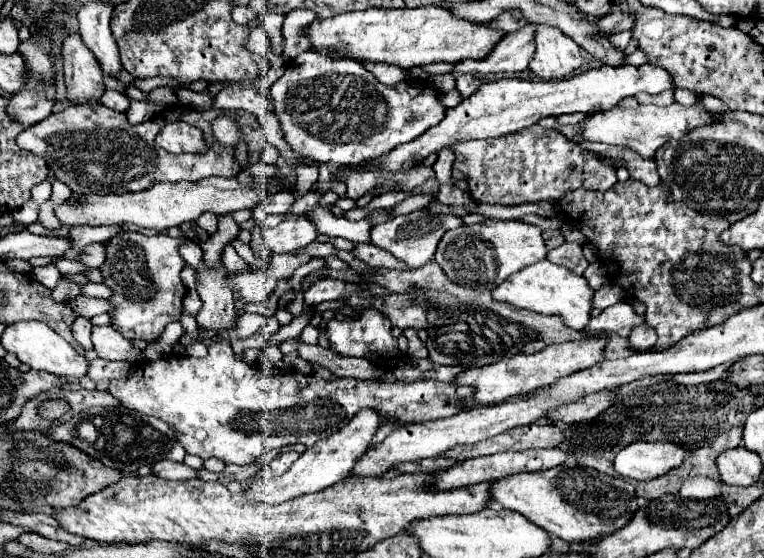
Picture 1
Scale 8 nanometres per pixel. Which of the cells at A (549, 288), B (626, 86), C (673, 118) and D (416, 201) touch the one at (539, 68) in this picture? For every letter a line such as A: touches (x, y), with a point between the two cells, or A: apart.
A: apart
B: touches (556, 78)
C: apart
D: apart

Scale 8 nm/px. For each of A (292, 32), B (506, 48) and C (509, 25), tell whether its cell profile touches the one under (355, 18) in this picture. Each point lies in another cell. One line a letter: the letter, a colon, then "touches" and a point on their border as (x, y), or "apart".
A: touches (307, 34)
B: touches (483, 56)
C: touches (497, 28)

